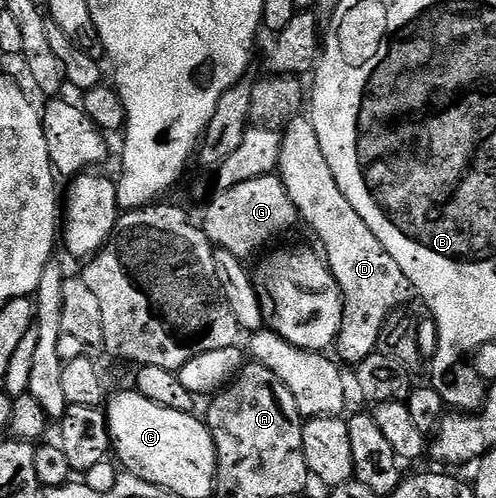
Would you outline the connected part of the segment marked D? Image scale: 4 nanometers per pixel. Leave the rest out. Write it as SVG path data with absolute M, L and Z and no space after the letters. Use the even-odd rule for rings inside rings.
M308 117L294 118L282 131L276 174L284 181L288 197L292 197L299 220L307 223L314 230L315 237L326 246L326 266L334 274L342 294L342 324L336 340L337 358L343 364L363 363L377 352L380 329L387 317L405 308L405 303L412 299L408 277L404 277L404 269L396 265L392 253L388 253L384 245L376 241L376 233L364 225L360 213L352 209L348 197L340 193L340 185L336 185L336 177L332 177L332 168L324 157L324 149L320 149L320 137L316 137L314 123Z

